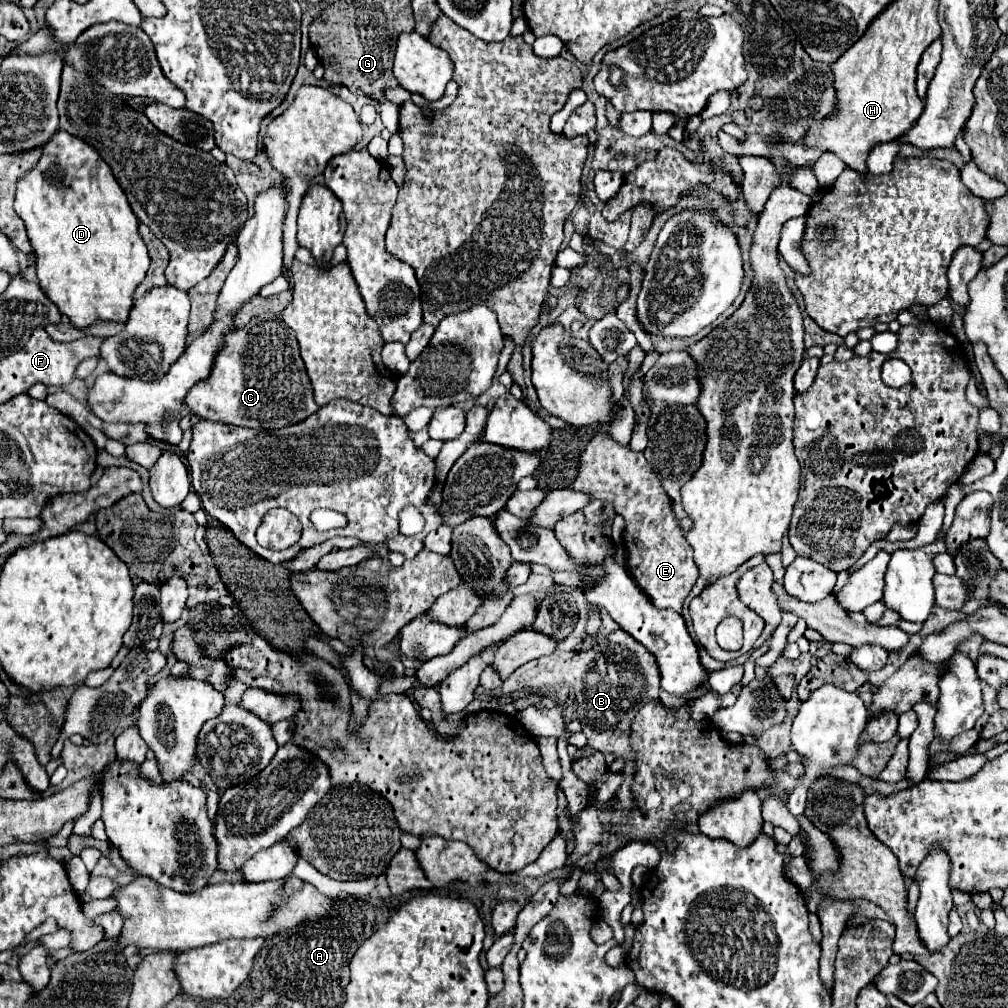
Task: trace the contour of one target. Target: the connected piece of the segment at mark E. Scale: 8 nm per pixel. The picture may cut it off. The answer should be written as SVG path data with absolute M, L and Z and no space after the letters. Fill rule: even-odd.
M608 424L596 426L596 434L580 456L580 470L572 488L614 504L616 512L626 520L624 548L628 572L656 608L672 608L680 612L698 578L698 566L694 564L692 548L674 518L672 504L662 488L662 482L652 472L652 466L646 462L644 454L632 452L630 446L620 446L614 442L606 434L606 428Z

